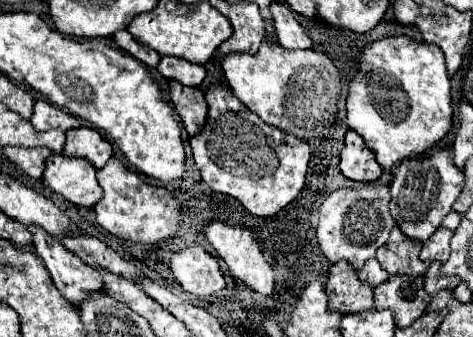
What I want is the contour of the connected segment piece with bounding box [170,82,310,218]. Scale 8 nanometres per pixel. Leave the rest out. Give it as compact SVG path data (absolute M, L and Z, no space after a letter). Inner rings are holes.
M170 82L170 96L188 136L194 136L190 138L190 146L202 180L214 192L236 198L252 216L260 218L278 214L300 194L310 162L310 146L304 140L298 140L292 134L280 132L278 128L258 120L254 112L238 102L230 88L220 84L212 84L204 100L204 92L200 88Z

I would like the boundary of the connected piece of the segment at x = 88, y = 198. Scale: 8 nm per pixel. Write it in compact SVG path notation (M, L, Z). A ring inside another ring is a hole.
M50 154L42 176L44 184L68 202L92 208L102 198L102 188L96 180L96 168L82 158L68 158L64 154Z

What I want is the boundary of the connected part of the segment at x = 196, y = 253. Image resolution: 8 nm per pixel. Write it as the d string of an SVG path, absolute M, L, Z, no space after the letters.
M202 246L172 254L170 268L184 292L194 296L210 296L224 288L224 276L218 260Z

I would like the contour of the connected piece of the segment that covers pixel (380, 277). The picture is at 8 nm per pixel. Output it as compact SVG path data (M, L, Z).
M372 258L372 260L368 260L368 262L364 264L364 270L358 274L358 278L360 278L364 284L372 286L372 290L374 290L378 284L382 284L382 282L388 280L388 274L382 270L382 266L378 264L378 260Z

